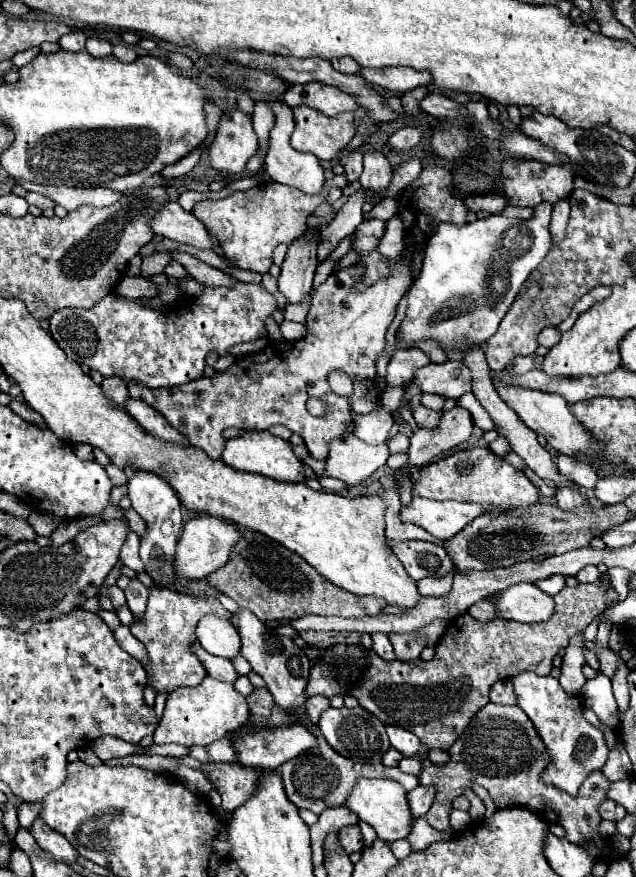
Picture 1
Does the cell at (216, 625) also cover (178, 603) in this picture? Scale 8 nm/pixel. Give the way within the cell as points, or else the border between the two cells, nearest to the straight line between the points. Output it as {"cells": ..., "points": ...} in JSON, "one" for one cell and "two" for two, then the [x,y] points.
{"cells":"two","points":[[197,642],[195,632],[196,625],[198,625],[200,619],[204,615],[213,613],[223,615],[227,618],[231,618]]}

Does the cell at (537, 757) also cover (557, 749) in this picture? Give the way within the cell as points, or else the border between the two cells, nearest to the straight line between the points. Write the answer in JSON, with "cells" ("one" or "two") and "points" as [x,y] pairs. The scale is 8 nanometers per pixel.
{"cells":"two","points":[[528,719],[534,724],[549,755],[549,765],[541,774],[542,783],[549,786],[553,785],[562,790]]}

